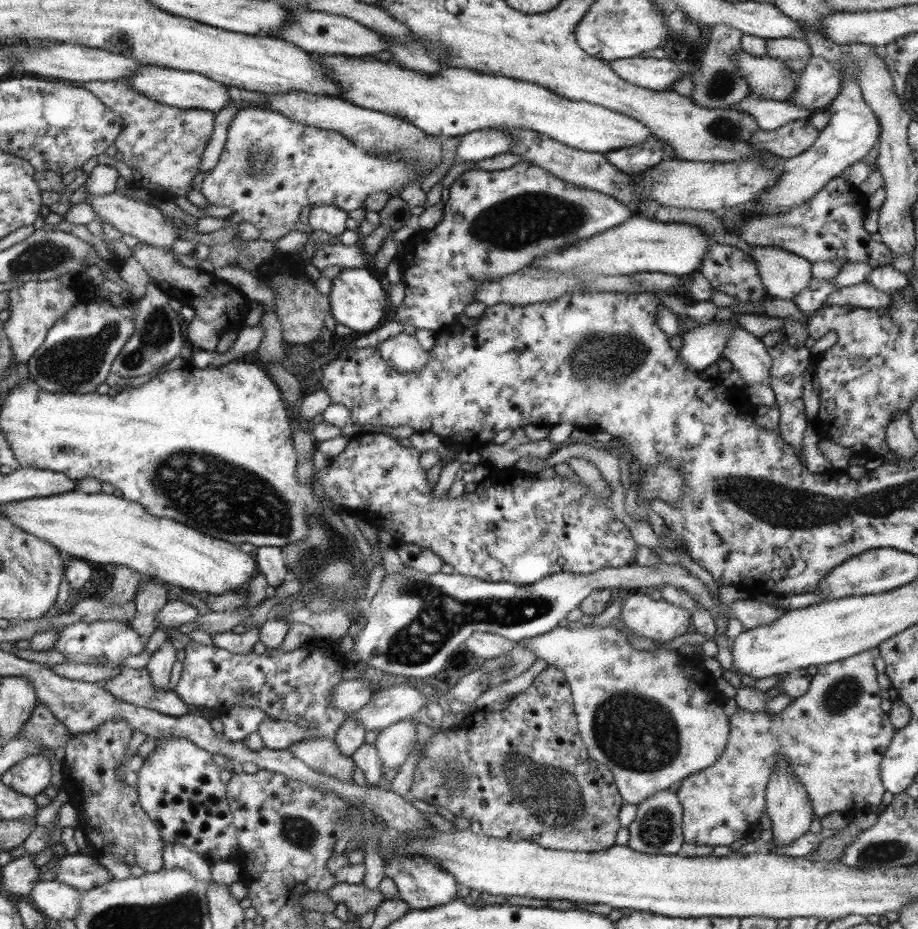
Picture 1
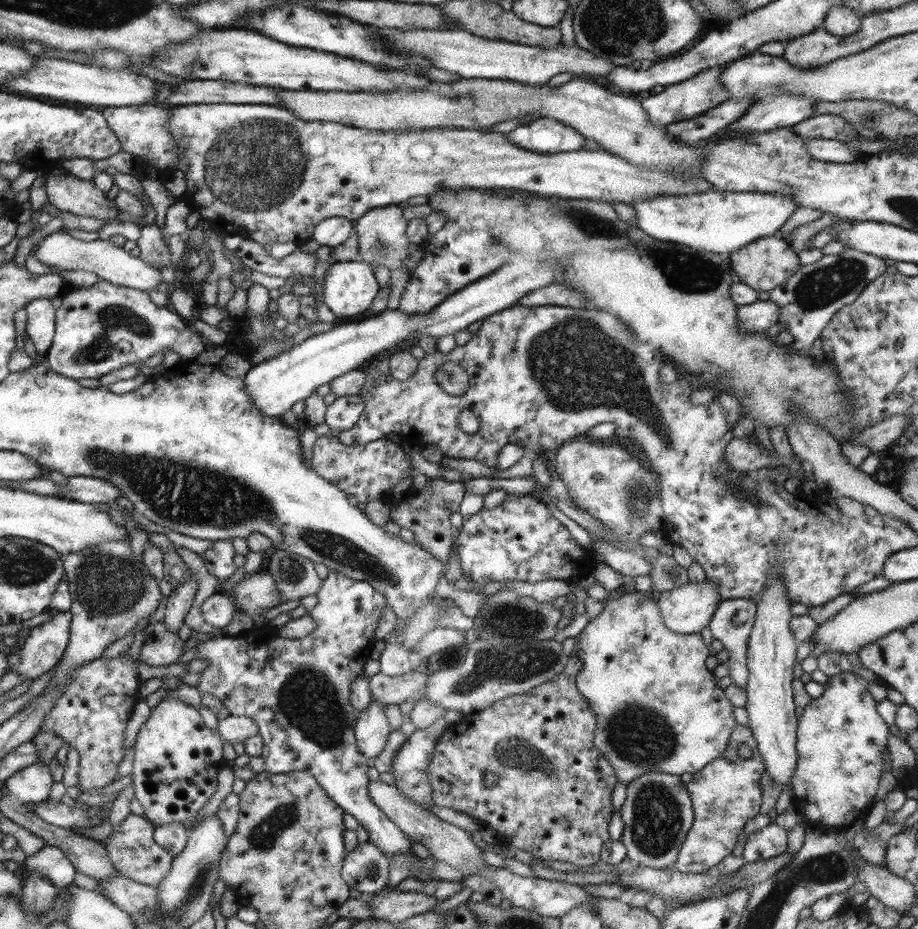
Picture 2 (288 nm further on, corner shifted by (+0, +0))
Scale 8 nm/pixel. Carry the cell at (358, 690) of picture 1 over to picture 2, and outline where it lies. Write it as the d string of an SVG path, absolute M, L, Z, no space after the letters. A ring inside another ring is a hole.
M411 670L401 676L385 676L385 674L373 674L367 678L371 702L381 704L415 704L417 700L423 700L427 694L427 680L431 676L425 670Z

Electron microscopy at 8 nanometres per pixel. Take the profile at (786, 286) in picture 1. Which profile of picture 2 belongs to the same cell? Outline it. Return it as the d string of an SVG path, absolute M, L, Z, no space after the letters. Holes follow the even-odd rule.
M769 236L769 238L749 242L745 248L739 248L737 252L731 252L727 256L729 256L729 268L735 280L741 284L747 284L757 292L771 292L775 286L783 284L801 268L797 254L793 254L791 246L779 236Z

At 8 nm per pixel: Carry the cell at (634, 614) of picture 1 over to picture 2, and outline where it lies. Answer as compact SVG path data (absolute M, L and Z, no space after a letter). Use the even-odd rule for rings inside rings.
M705 578L703 582L687 582L685 586L661 592L655 602L671 632L699 634L709 626L717 606L721 604L721 596L717 586Z

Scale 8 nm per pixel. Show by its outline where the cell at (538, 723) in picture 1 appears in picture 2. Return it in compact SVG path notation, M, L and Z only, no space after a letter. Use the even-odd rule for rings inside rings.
M569 656L565 670L551 682L535 686L525 694L497 700L487 710L467 714L461 724L447 726L435 744L429 764L435 806L453 808L475 818L481 826L493 828L499 846L505 844L531 852L539 860L563 860L579 868L595 866L601 846L609 840L611 790L617 776L609 760L593 746L597 718L575 684L581 668L579 658Z

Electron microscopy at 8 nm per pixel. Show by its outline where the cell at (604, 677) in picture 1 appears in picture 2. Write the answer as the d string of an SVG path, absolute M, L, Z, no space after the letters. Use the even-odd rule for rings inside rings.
M635 590L633 594L627 592L619 598L607 598L603 604L603 612L577 636L577 658L583 668L575 684L597 718L593 746L609 760L617 782L625 786L645 772L665 772L671 776L701 772L701 768L725 754L729 736L737 726L733 720L735 706L725 698L725 692L717 688L713 672L703 664L711 648L703 644L701 634L671 632L665 626L657 602L643 592Z

